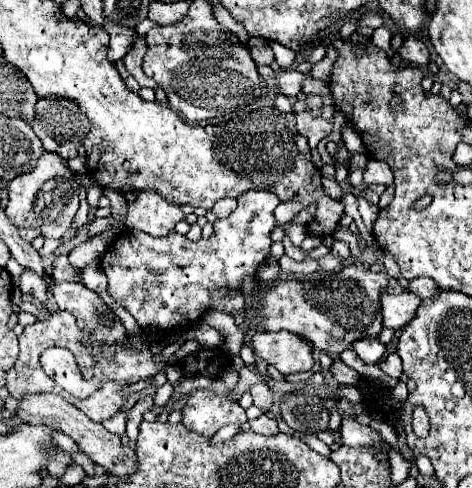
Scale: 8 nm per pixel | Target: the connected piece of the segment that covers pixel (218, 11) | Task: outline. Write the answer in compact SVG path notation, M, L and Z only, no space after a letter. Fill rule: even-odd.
M212 6L214 8L214 14L216 14L216 18L218 18L218 22L222 24L222 26L226 26L230 32L234 32L238 38L240 38L240 42L242 44L246 44L248 42L248 32L246 30L242 30L242 24L238 24L222 6Z

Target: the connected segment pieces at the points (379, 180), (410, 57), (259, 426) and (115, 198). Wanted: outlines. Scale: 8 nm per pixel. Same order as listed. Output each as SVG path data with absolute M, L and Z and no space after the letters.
M370 158L370 160L368 160L368 166L366 166L364 182L366 182L366 184L392 186L392 184L394 184L394 176L392 176L392 170L390 170L390 166L388 166L386 162Z
M408 36L398 52L400 52L404 62L410 62L410 64L416 64L416 66L428 64L428 58L430 58L426 44L422 40L418 40L416 36Z
M260 416L260 418L256 418L256 420L252 420L250 422L250 428L254 430L254 432L258 432L258 434L270 434L270 436L276 436L280 430L278 430L278 426L276 426L276 420L270 420L268 416Z
M104 188L103 194L108 198L108 200L110 200L110 208L112 208L112 214L114 214L114 216L126 212L126 200L124 200L122 194L118 194L116 190L109 188Z

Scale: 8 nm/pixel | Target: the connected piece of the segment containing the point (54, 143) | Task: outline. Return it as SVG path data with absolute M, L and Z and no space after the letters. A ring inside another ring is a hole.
M48 96L36 104L36 116L30 122L46 150L62 154L66 160L78 156L78 146L90 132L90 120L70 98Z

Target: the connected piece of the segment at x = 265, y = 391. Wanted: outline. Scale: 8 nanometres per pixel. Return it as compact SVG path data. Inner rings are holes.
M260 382L260 384L250 386L250 388L248 388L248 392L252 394L254 404L256 404L258 408L262 408L264 412L270 408L270 404L272 404L272 392L270 392L270 388L268 388L268 384L266 384L266 382Z

